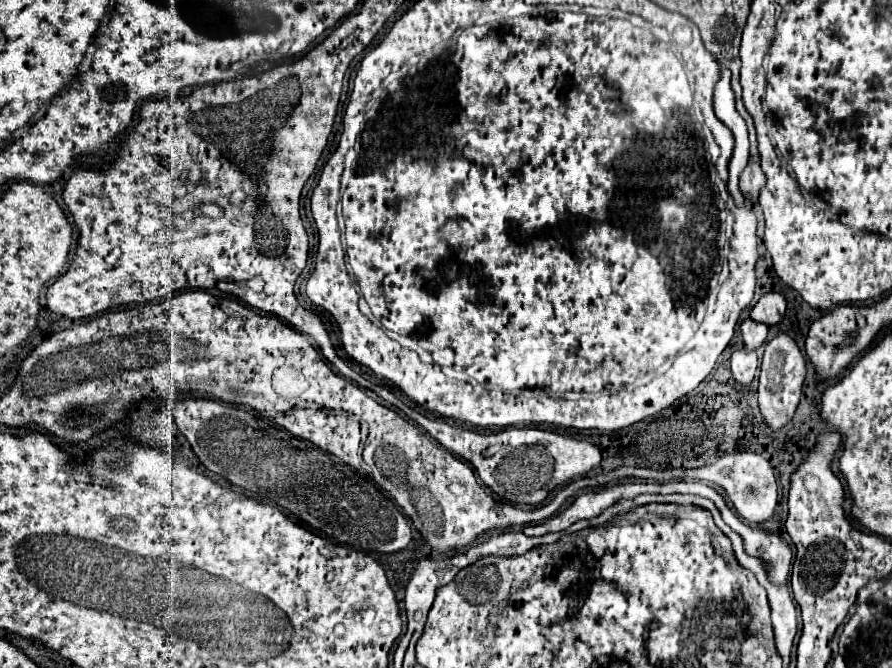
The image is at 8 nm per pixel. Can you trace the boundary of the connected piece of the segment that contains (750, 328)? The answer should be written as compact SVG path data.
M747 319L741 323L741 337L747 351L757 351L767 341L767 333L769 333L769 327L759 325L757 321Z

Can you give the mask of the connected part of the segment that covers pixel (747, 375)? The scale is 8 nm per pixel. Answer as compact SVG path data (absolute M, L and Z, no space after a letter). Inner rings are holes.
M745 349L733 351L731 355L731 373L735 381L743 387L749 387L757 371L757 353L747 353Z

